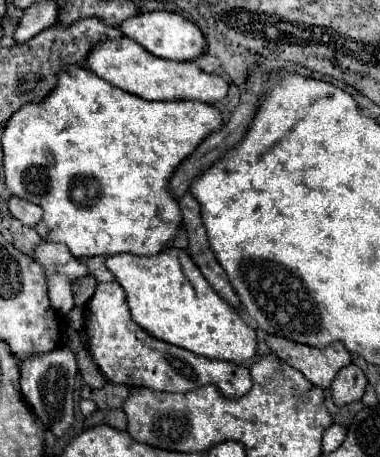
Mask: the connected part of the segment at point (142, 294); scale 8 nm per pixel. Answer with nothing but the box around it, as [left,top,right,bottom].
[104,248,256,364]

